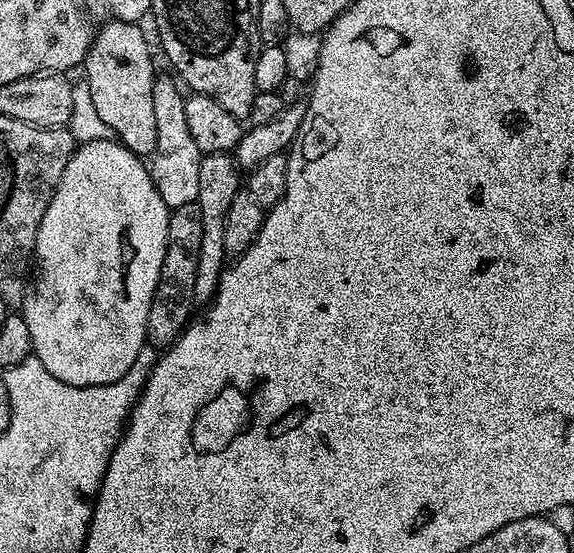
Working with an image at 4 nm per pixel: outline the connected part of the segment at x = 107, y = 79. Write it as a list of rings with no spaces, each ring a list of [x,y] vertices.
[[[109,19],[106,25],[96,30],[93,44],[89,47],[89,54],[85,56],[83,70],[85,69],[84,84],[91,91],[91,103],[95,103],[95,111],[99,111],[99,119],[103,119],[106,130],[121,144],[126,145],[138,157],[148,158],[155,151],[155,110],[151,104],[151,87],[155,70],[153,70],[153,57],[149,54],[149,41],[140,28],[140,24],[132,21],[119,21]]]

